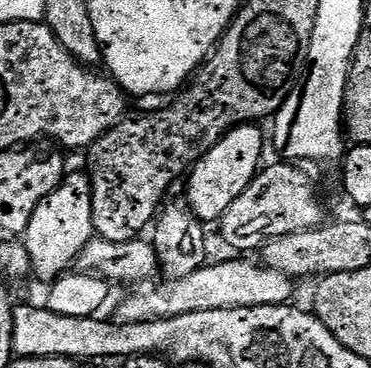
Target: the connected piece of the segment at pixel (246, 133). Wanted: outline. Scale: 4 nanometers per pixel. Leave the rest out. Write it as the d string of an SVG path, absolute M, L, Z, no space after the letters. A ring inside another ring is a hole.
M244 124L228 130L219 141L204 151L188 171L189 199L187 205L196 218L202 223L216 223L227 212L231 204L247 187L251 180L262 169L261 153L267 150L267 138L261 135L262 127L257 124Z

